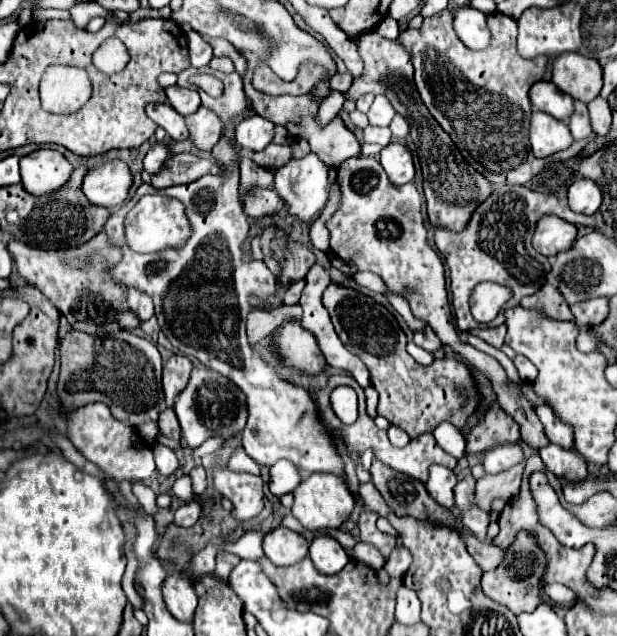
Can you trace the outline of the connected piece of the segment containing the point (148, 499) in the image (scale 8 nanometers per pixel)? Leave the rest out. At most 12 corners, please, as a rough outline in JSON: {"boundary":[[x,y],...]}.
{"boundary":[[141,482],[133,484],[141,508],[151,516],[157,514],[157,496]]}

